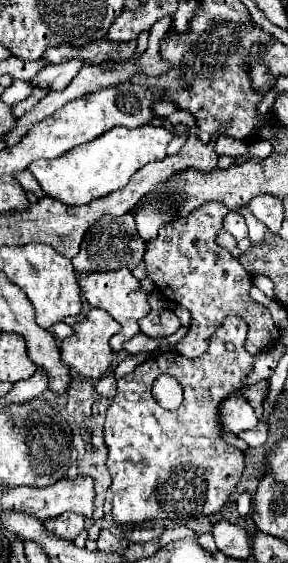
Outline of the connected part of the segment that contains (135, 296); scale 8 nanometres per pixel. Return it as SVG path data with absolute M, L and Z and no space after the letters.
M119 268L119 270L111 270L111 272L99 272L99 274L77 274L77 282L87 298L87 302L93 308L101 308L105 312L109 312L113 316L115 322L121 324L121 330L111 338L111 348L113 350L121 350L123 342L127 342L129 338L133 338L135 334L139 334L139 318L143 318L145 314L149 314L149 302L147 302L147 294L141 288L141 282L131 274L129 268Z

